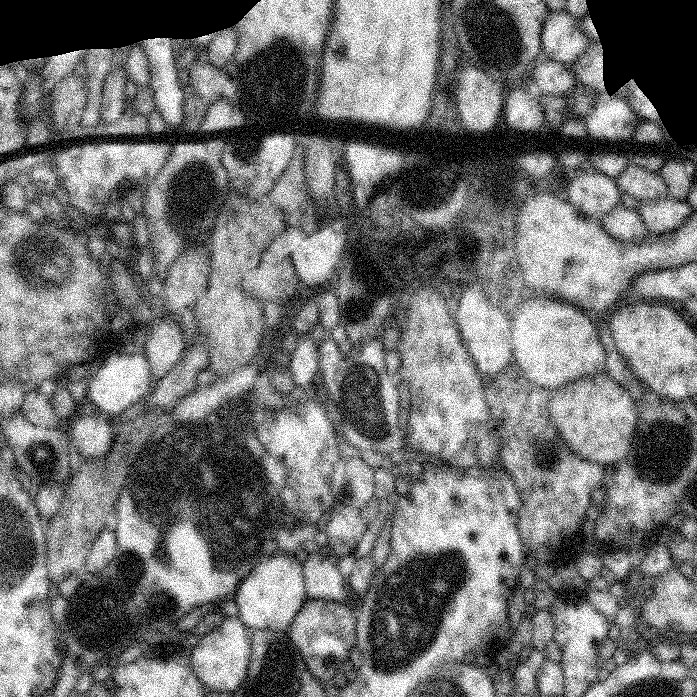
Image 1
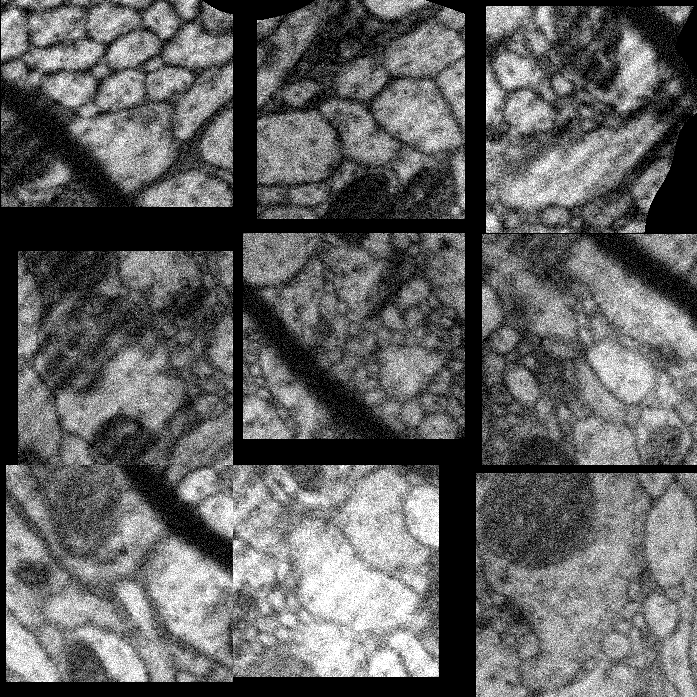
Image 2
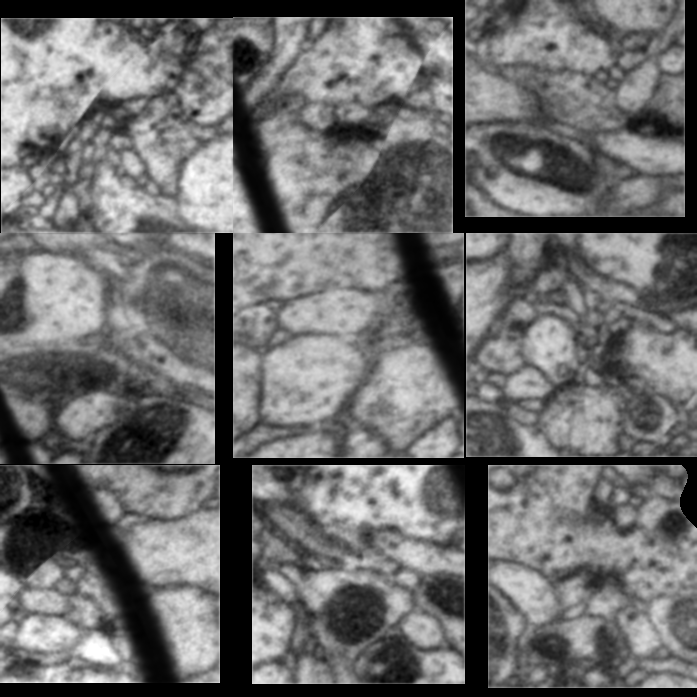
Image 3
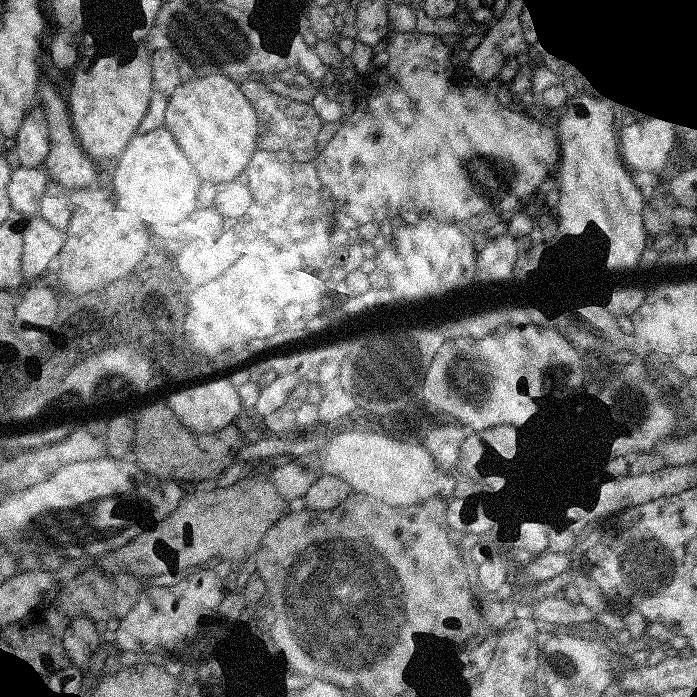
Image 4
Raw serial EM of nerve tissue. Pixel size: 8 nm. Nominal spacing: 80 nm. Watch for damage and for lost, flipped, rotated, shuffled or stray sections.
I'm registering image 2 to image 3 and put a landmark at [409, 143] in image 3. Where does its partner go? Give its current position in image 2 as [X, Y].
[507, 563]

